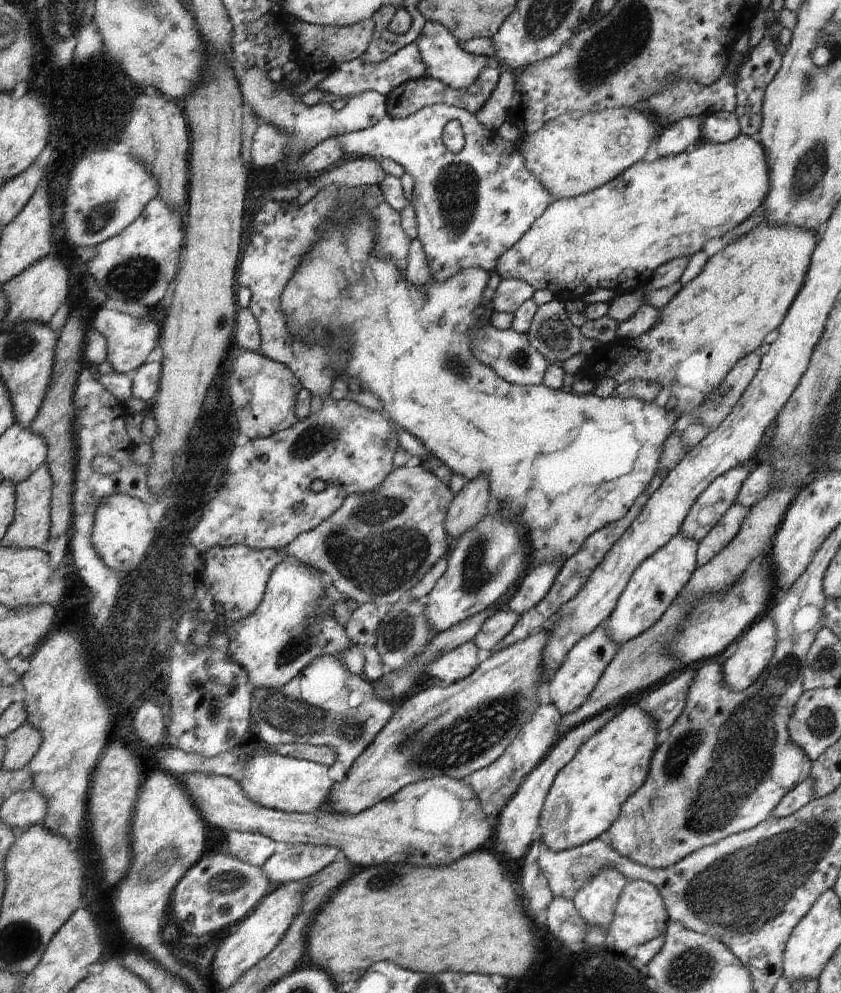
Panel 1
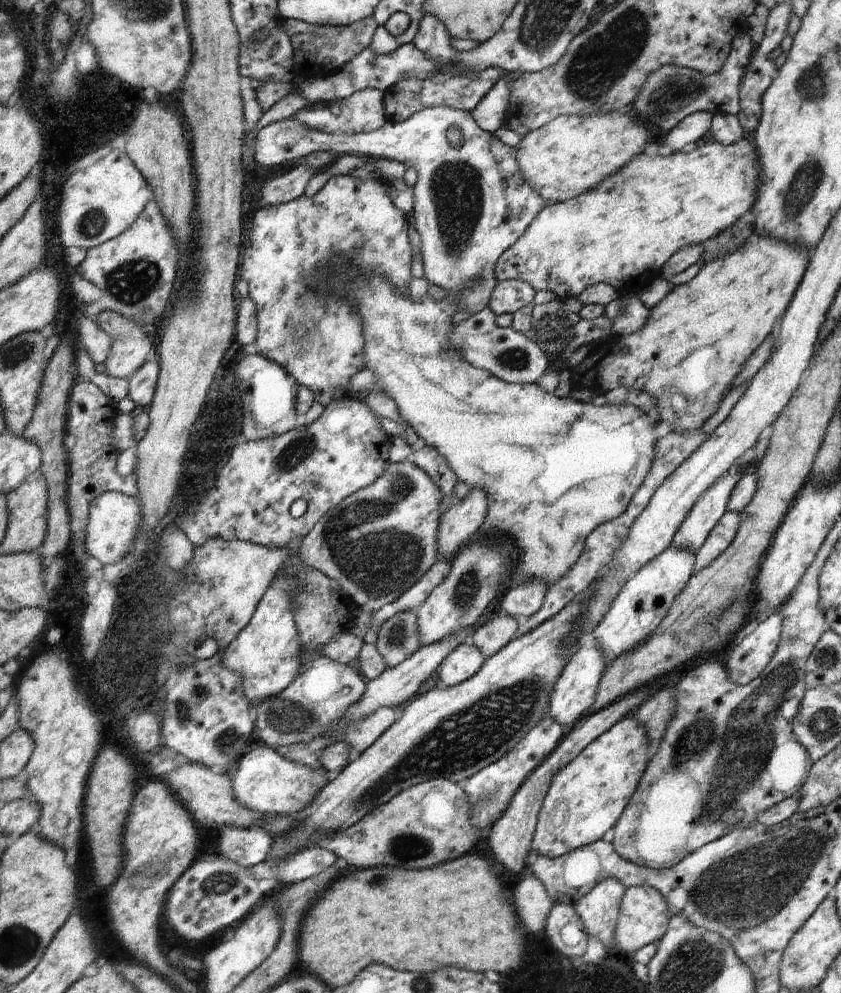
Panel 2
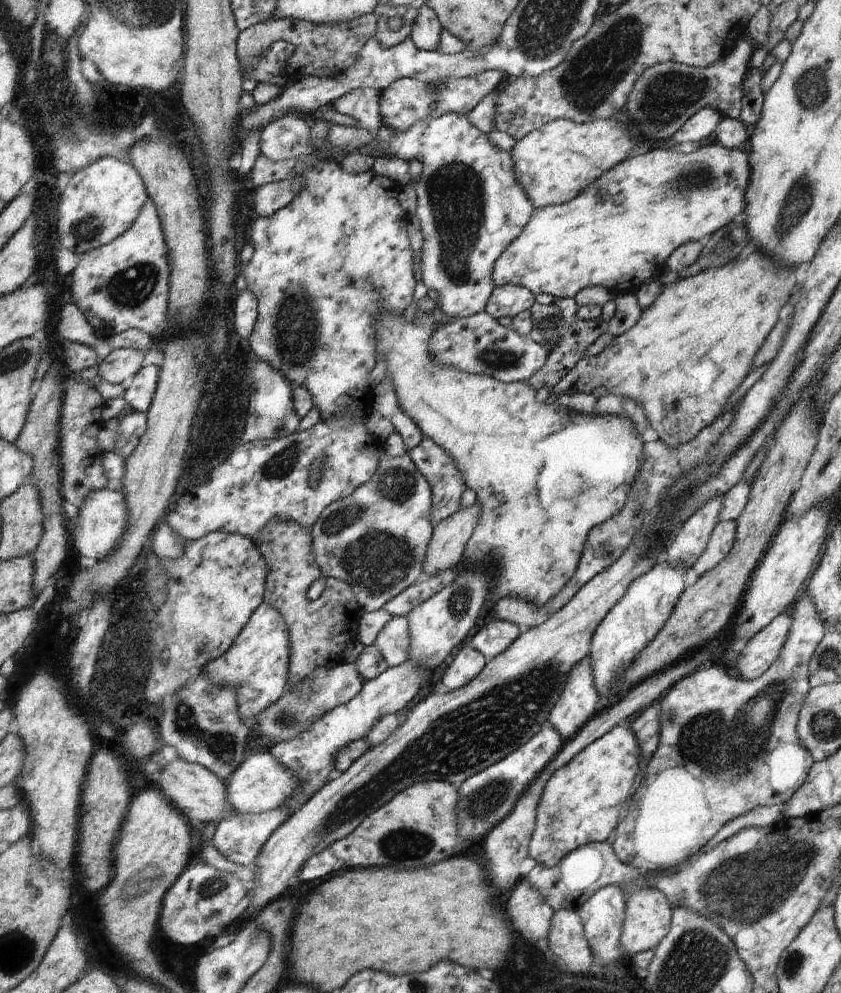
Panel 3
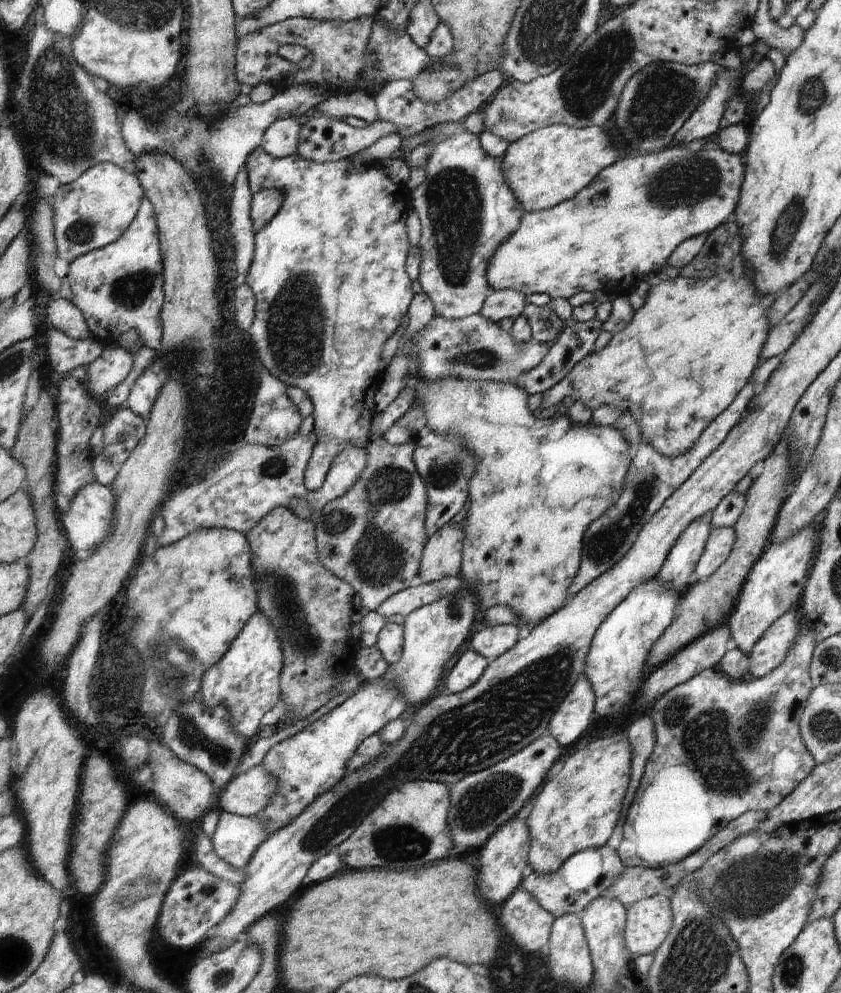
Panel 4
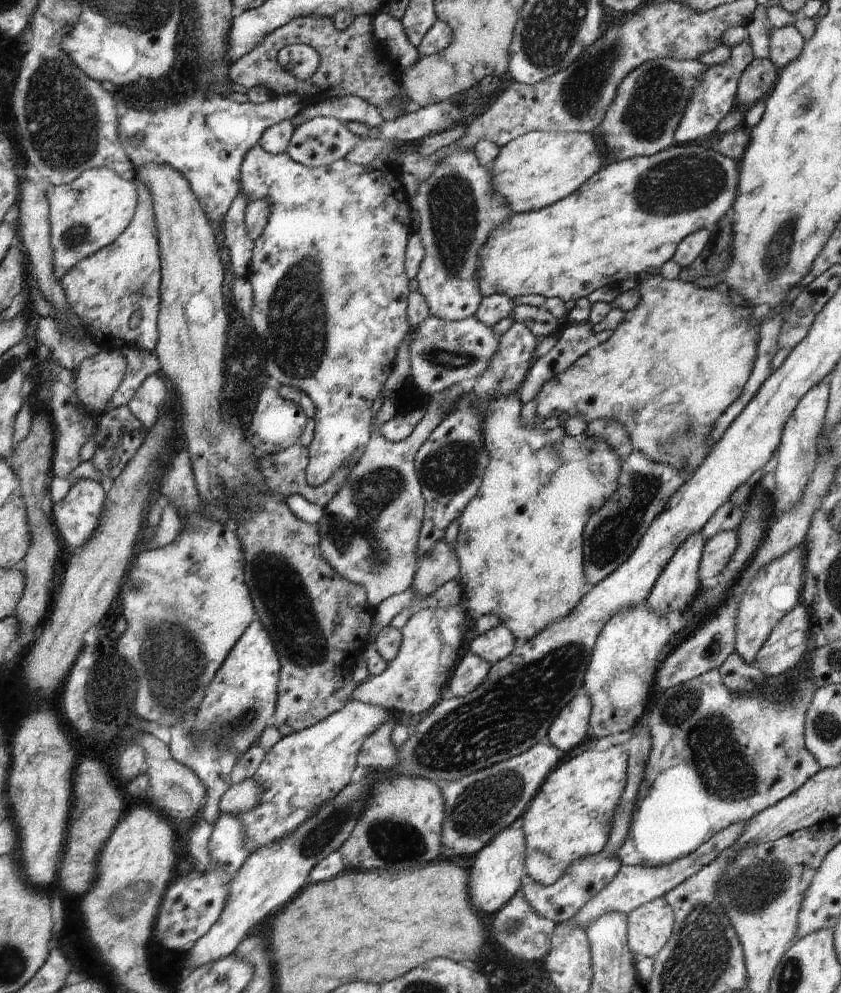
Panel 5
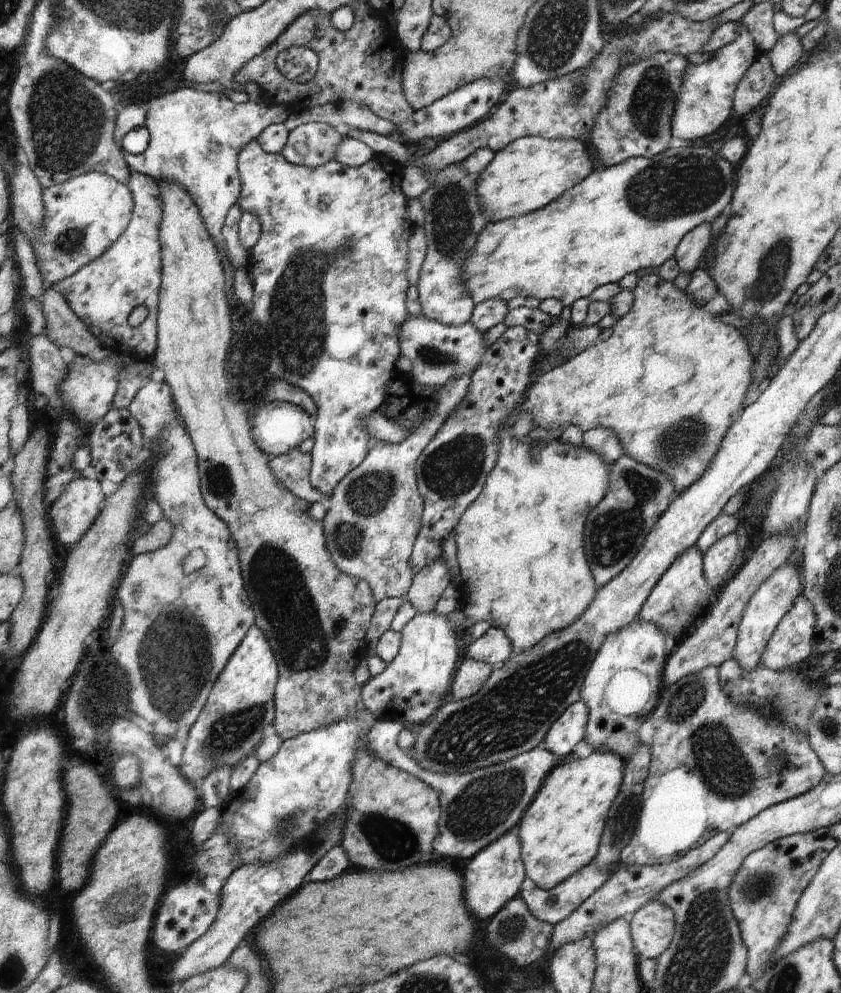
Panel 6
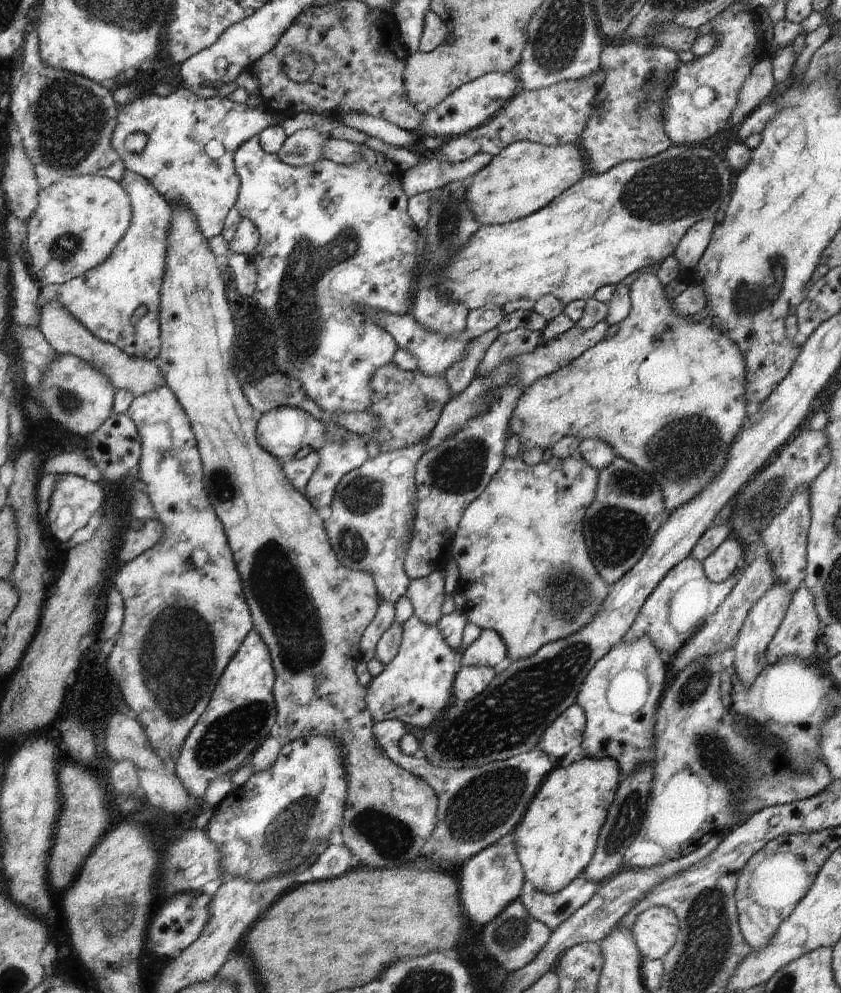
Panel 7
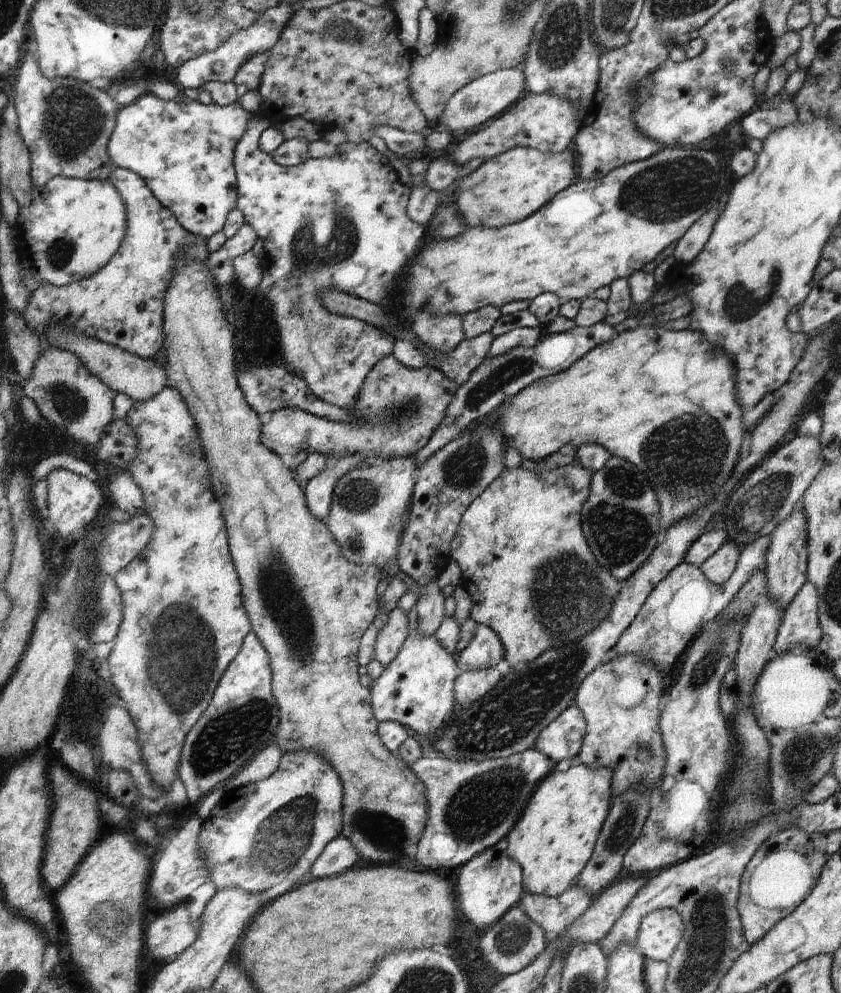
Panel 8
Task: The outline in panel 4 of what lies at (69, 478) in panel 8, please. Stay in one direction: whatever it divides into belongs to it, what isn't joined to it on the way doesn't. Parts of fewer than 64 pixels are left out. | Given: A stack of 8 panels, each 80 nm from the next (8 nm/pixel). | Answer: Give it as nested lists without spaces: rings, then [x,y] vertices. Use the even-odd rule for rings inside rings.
[[[97,480],[82,486],[70,499],[66,511],[58,510],[60,527],[76,552],[92,551],[111,533],[111,520],[115,513],[113,506],[115,494],[109,485],[102,485]]]

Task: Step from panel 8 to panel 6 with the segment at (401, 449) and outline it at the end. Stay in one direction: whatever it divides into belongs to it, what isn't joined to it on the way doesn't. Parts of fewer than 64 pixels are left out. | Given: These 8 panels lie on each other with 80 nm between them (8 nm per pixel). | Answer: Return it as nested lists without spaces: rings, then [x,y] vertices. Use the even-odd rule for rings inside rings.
[[[394,371],[383,388],[385,416],[396,421],[410,436],[435,409],[440,389],[416,382],[412,372]],[[262,400],[258,414],[252,424],[252,440],[256,447],[269,458],[283,456],[288,450],[298,449],[308,438],[313,437],[315,431],[315,419],[301,406],[278,400]]]

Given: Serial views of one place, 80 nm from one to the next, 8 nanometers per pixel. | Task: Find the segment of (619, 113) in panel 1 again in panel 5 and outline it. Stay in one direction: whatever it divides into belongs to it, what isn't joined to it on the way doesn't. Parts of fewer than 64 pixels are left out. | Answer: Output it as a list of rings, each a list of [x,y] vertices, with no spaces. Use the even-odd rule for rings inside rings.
[[[528,132],[508,142],[501,148],[498,158],[488,165],[492,168],[492,188],[496,194],[500,194],[500,198],[504,198],[504,204],[508,204],[508,208],[516,215],[541,210],[570,196],[588,178],[602,170],[602,163],[606,163],[606,154],[602,154],[601,157],[594,137],[588,132]]]

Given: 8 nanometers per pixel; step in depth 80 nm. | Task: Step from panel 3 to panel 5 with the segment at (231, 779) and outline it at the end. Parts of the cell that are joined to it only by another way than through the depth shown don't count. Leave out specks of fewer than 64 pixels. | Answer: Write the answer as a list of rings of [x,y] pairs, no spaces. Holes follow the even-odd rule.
[[[254,776],[239,784],[232,784],[220,798],[219,811],[230,815],[250,812],[258,804],[260,794],[262,794],[262,788],[254,780]]]

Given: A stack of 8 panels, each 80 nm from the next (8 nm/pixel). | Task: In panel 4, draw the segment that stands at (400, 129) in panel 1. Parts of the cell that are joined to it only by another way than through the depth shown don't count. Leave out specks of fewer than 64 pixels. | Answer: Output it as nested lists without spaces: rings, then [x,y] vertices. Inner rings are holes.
[[[292,117],[273,122],[264,132],[260,146],[274,158],[298,154],[301,126]],[[450,120],[410,137],[402,136],[400,149],[412,152],[422,144],[432,144],[432,154],[428,156],[425,166],[424,181],[409,194],[409,208],[416,211],[422,222],[419,244],[422,261],[418,282],[422,285],[423,293],[432,300],[437,317],[460,319],[480,313],[486,298],[493,294],[486,279],[488,264],[501,243],[506,242],[520,228],[521,218],[526,210],[512,192],[512,186],[508,185],[508,178],[504,176],[503,156],[486,154],[480,146],[480,136],[468,132],[462,121]]]

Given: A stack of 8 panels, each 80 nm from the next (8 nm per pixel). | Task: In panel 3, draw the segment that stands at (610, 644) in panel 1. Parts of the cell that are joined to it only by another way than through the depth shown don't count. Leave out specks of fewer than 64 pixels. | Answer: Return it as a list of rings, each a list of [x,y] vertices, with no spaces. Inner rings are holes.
[[[588,656],[569,673],[564,690],[550,711],[548,723],[565,743],[598,713],[599,700]]]

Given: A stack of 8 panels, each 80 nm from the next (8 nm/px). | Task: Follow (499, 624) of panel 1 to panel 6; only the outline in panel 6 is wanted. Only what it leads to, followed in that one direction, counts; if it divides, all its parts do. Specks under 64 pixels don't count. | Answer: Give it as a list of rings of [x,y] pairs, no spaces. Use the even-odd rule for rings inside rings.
[[[491,626],[480,638],[470,644],[466,656],[467,659],[494,666],[505,663],[512,656],[512,652],[513,646],[504,631]]]

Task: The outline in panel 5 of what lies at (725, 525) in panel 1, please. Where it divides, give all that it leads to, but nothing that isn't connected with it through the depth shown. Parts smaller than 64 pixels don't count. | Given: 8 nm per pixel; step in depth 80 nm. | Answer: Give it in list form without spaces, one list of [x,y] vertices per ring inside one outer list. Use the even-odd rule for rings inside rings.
[[[737,530],[716,532],[704,544],[698,568],[701,585],[717,581],[720,572],[726,568],[728,560],[732,558],[736,546],[738,546]]]

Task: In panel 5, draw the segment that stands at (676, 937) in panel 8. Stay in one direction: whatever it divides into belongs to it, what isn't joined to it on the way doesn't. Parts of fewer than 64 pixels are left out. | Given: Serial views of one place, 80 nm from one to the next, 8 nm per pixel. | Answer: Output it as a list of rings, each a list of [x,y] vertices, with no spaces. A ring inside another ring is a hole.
[[[662,896],[627,915],[628,948],[635,957],[656,957],[672,937],[675,917]]]

